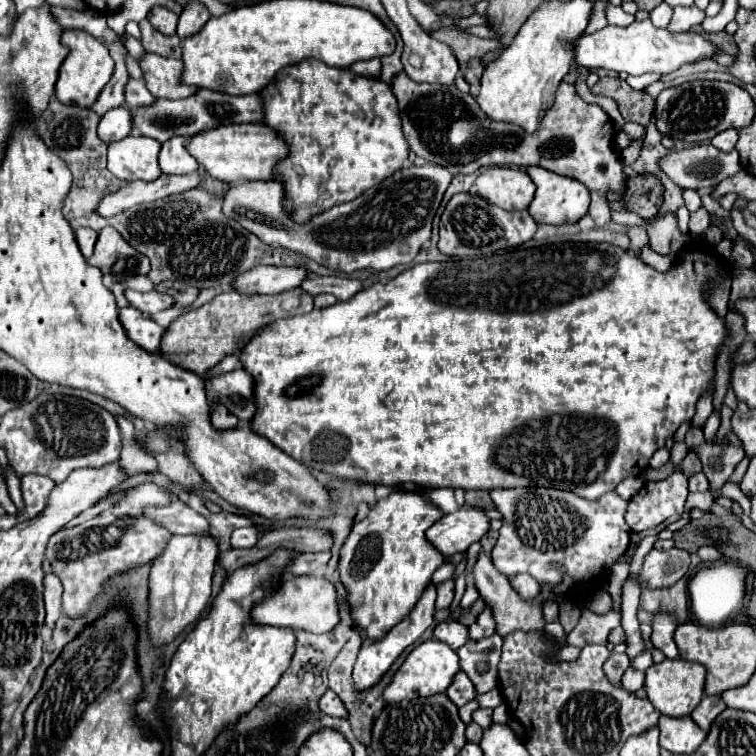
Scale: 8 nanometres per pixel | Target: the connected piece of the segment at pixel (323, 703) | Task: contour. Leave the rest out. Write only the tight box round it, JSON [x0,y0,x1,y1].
[319,689,347,719]

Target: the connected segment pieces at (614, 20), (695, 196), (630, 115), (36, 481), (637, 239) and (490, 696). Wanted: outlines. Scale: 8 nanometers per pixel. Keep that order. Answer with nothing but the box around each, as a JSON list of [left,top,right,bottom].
[[607,5,633,25],[683,189,702,212],[593,77,655,125],[17,475,55,521],[627,227,649,255],[476,689,505,709]]

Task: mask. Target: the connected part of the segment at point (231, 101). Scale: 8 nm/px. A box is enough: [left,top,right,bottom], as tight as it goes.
[133,89,263,143]

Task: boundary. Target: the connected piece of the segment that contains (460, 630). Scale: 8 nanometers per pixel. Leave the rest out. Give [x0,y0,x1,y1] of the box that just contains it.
[435,621,469,649]

